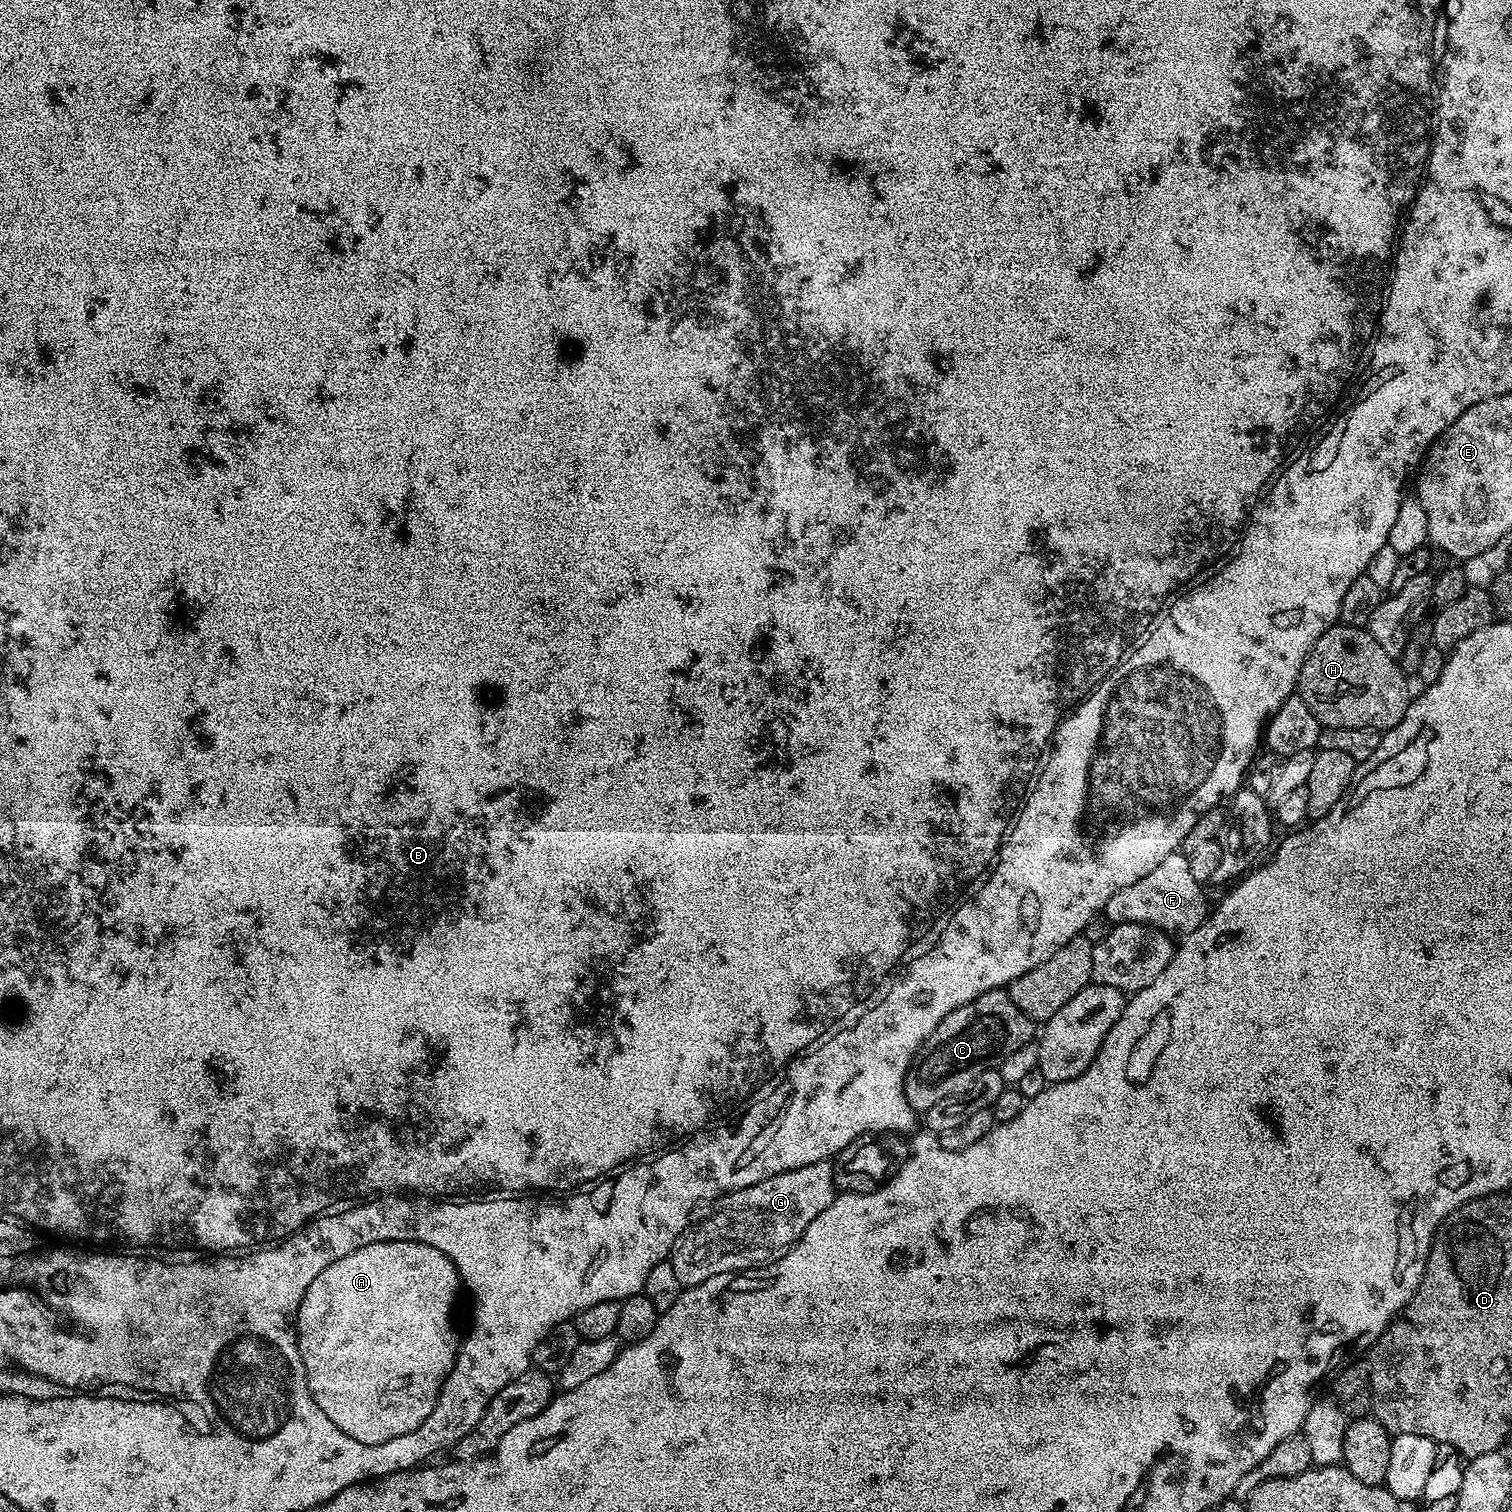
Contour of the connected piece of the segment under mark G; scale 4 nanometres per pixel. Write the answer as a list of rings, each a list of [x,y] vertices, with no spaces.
[[[832,1160],[814,1162],[798,1170],[774,1174],[774,1178],[766,1178],[754,1186],[728,1192],[711,1201],[689,1223],[672,1248],[670,1262],[681,1286],[701,1284],[706,1278],[714,1278],[714,1274],[762,1268],[785,1256],[806,1226],[836,1199],[838,1193],[832,1166]]]

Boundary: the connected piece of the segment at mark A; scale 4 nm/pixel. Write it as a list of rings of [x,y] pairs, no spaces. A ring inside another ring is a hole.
[[[374,1242],[326,1266],[326,1270],[322,1270],[322,1274],[318,1274],[314,1282],[310,1282],[310,1290],[306,1290],[296,1315],[296,1345],[302,1358],[302,1366],[306,1370],[308,1389],[314,1402],[318,1402],[318,1410],[322,1410],[322,1414],[326,1414],[326,1418],[330,1418],[330,1422],[334,1422],[334,1426],[342,1430],[342,1434],[350,1434],[350,1438],[366,1442],[370,1446],[378,1446],[382,1442],[390,1442],[390,1438],[398,1438],[402,1434],[418,1430],[418,1426],[422,1426],[422,1422],[430,1418],[430,1410],[434,1410],[440,1397],[440,1388],[456,1365],[458,1336],[456,1340],[452,1315],[456,1312],[456,1299],[459,1298],[460,1292],[462,1296],[460,1275],[454,1262],[446,1258],[442,1250],[422,1242]]]

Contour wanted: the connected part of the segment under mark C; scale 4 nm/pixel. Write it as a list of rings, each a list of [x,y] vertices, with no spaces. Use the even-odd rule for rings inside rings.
[[[995,988],[966,1002],[966,1006],[958,1006],[958,1010],[946,1014],[946,1018],[938,1022],[934,1034],[930,1034],[930,1038],[926,1038],[924,1045],[916,1051],[916,1057],[912,1059],[912,1065],[908,1067],[908,1073],[904,1079],[906,1102],[910,1102],[915,1112],[924,1114],[935,1104],[940,1104],[951,1096],[963,1097],[968,1087],[978,1078],[978,1074],[999,1069],[1000,1063],[1010,1058],[1010,1054],[1014,1054],[1018,1046],[1033,1043],[1032,1028],[1034,1028],[1034,1021],[1022,1010],[1018,1010],[1018,1006],[1014,1006],[1014,1002],[1004,988]]]

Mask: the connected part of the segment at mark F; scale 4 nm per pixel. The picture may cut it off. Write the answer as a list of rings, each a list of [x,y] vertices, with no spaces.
[[[1183,851],[1170,854],[1170,858],[1162,858],[1146,878],[1138,878],[1134,886],[1122,886],[1106,902],[1103,915],[1115,926],[1118,924],[1148,924],[1168,933],[1173,938],[1189,936],[1208,915],[1210,904],[1204,901],[1205,889],[1194,878],[1190,870],[1190,862]]]

